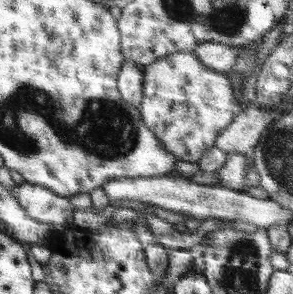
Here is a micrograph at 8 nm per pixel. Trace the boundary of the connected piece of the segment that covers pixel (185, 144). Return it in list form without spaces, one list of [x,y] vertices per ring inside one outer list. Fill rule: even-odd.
[[[194,51],[174,52],[156,60],[143,68],[143,78],[144,95],[138,107],[142,121],[178,160],[197,162],[208,148],[215,146],[219,133],[236,115],[231,79],[225,73],[211,70],[208,66],[201,64]]]

